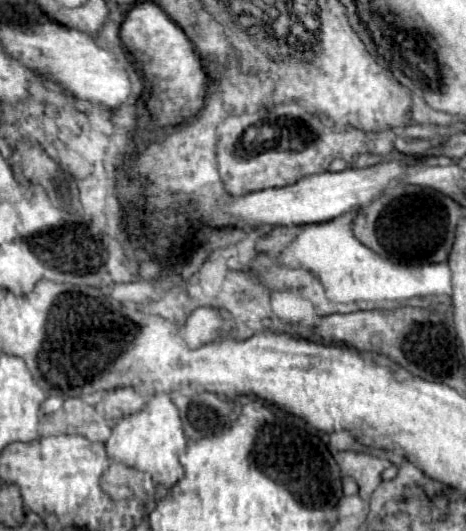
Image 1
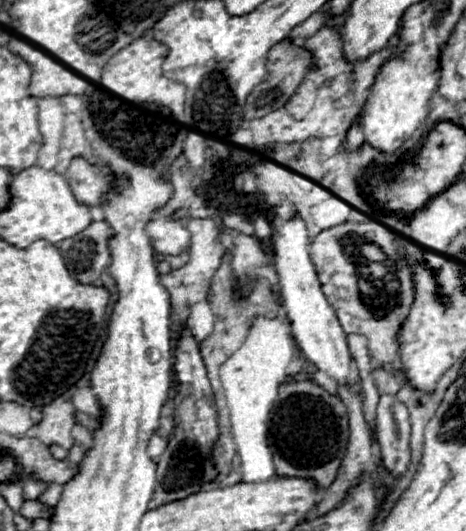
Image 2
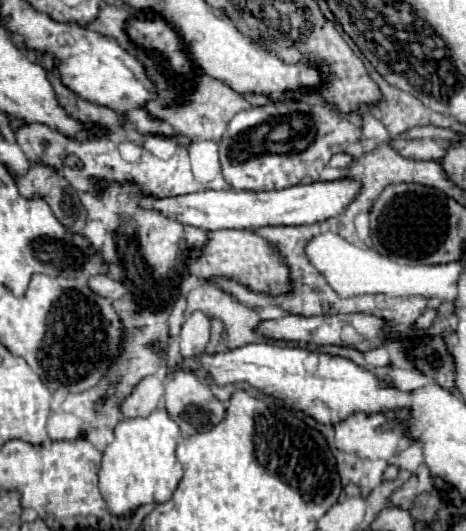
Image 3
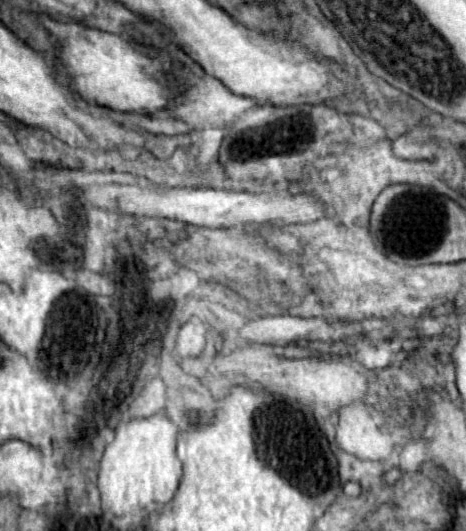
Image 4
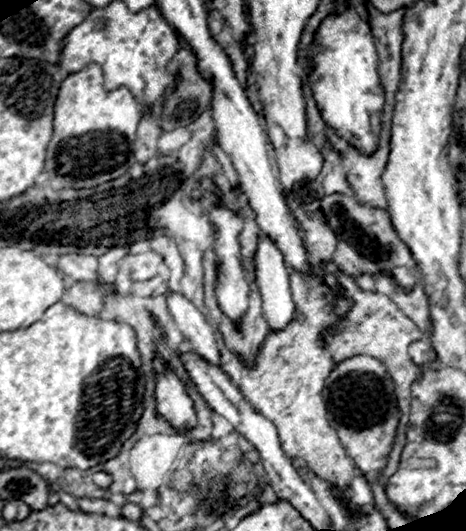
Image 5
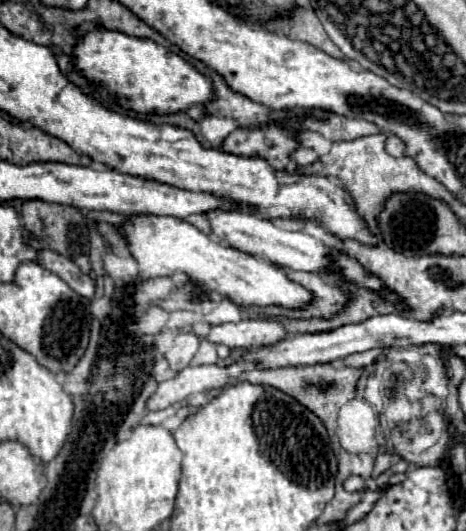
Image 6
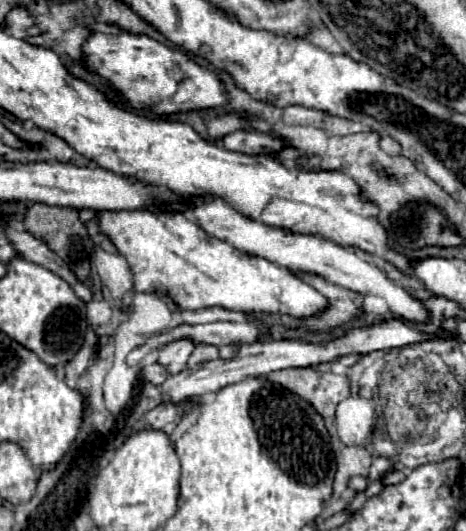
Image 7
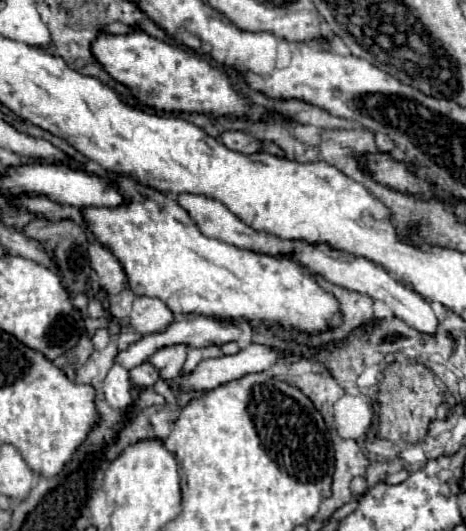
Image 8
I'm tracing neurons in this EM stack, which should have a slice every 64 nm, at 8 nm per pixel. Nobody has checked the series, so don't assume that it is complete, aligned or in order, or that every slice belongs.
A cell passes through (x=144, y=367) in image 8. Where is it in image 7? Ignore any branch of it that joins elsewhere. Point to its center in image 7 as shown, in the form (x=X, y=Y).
(x=156, y=374)

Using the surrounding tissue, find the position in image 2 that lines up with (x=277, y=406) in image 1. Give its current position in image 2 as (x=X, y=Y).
(x=105, y=328)

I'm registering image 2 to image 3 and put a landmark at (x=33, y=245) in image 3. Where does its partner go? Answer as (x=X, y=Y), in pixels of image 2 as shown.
(x=214, y=74)

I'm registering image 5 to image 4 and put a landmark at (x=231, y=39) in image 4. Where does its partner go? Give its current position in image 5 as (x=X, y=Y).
(x=428, y=150)

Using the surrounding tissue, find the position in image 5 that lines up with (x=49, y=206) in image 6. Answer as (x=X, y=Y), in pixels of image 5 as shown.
(x=192, y=77)

